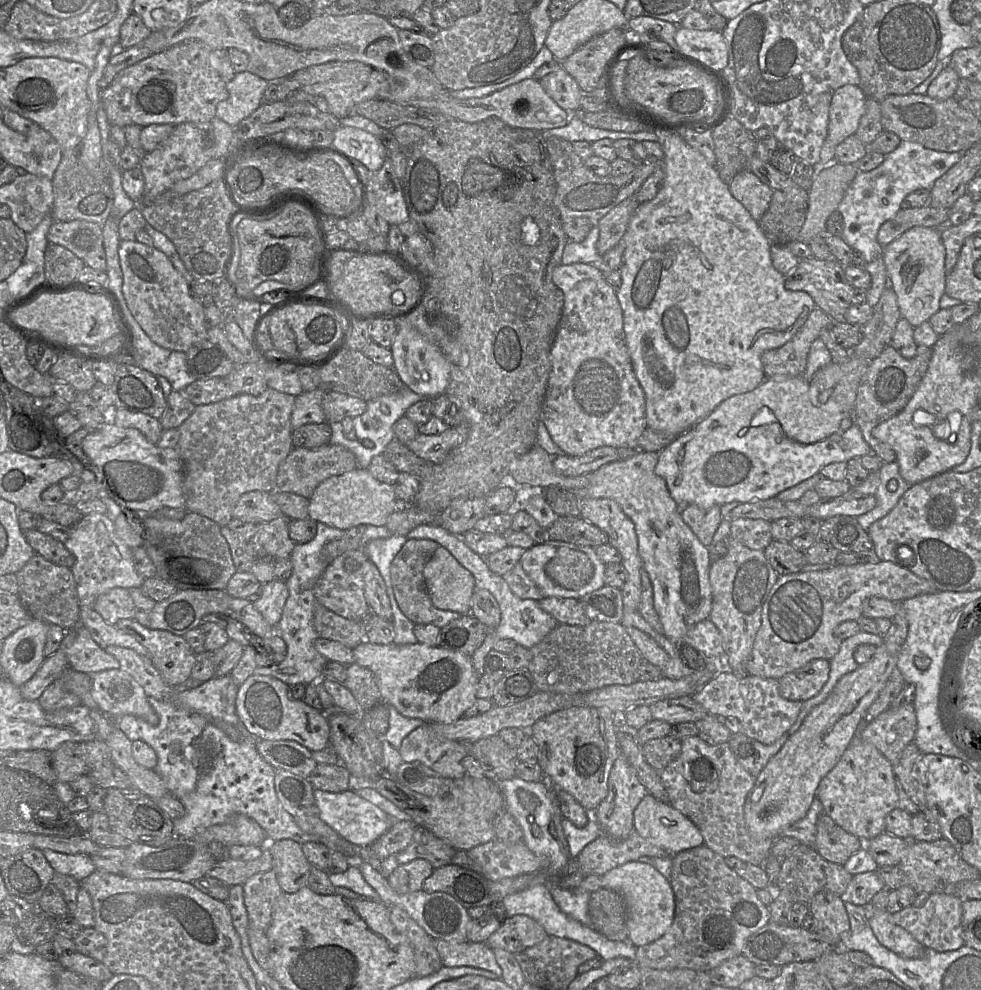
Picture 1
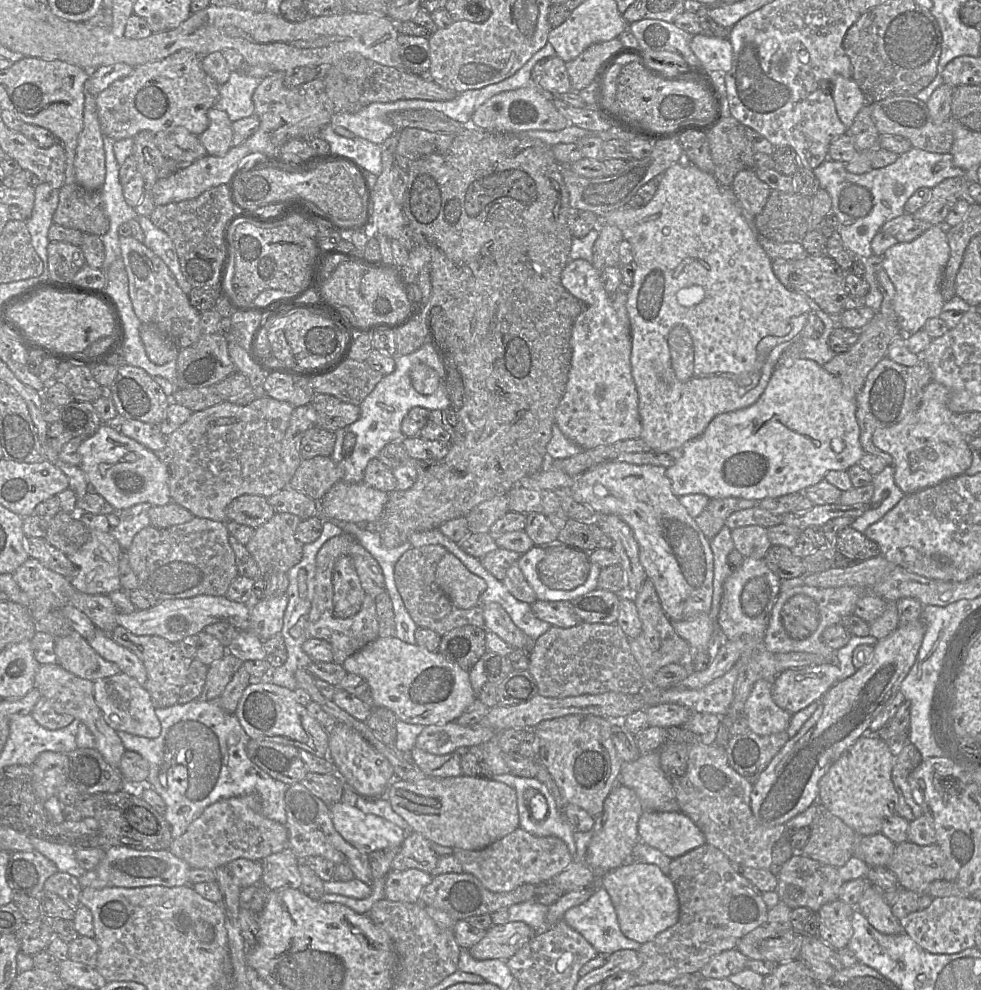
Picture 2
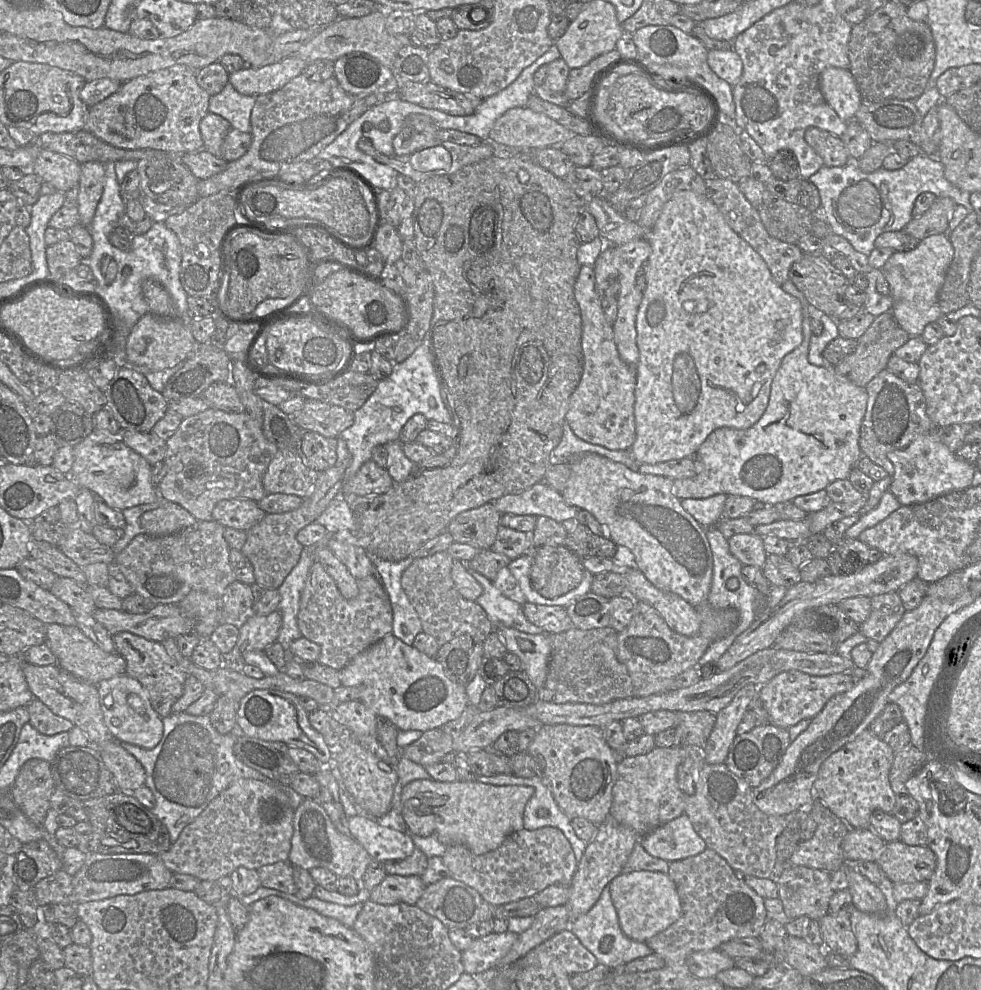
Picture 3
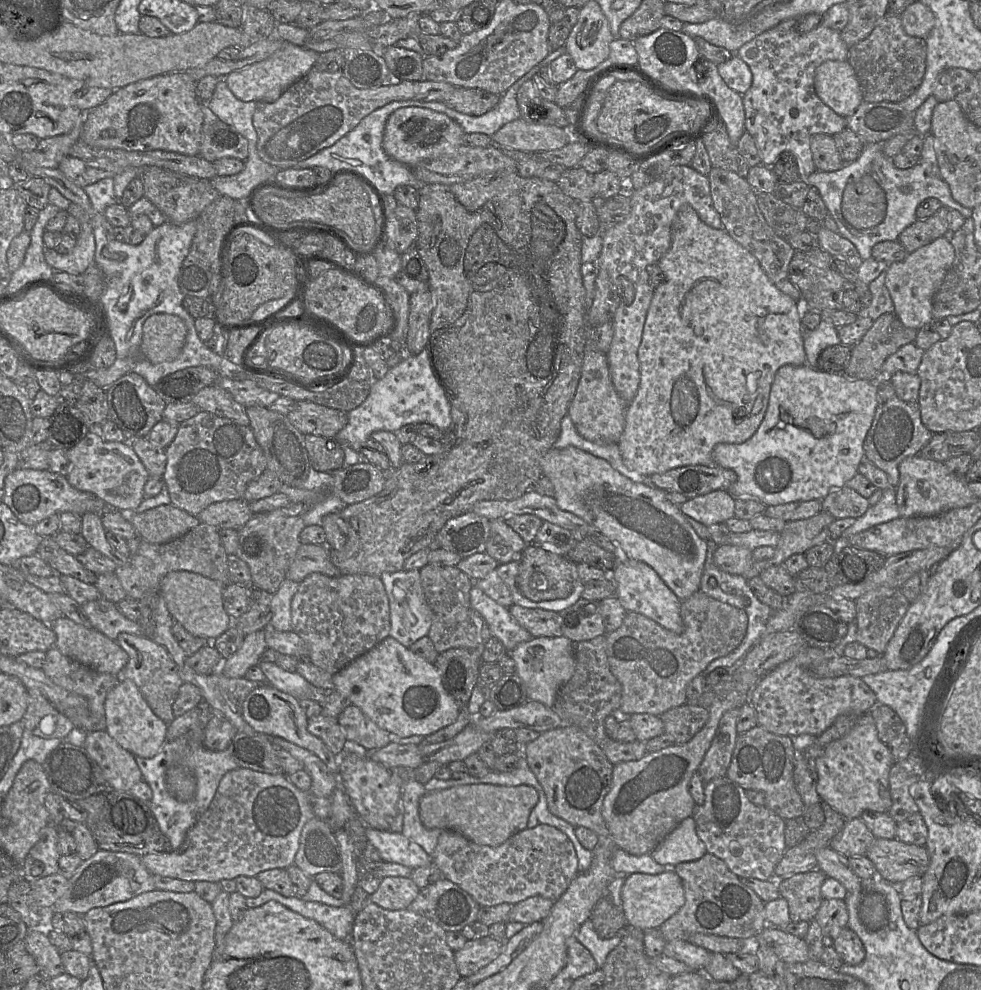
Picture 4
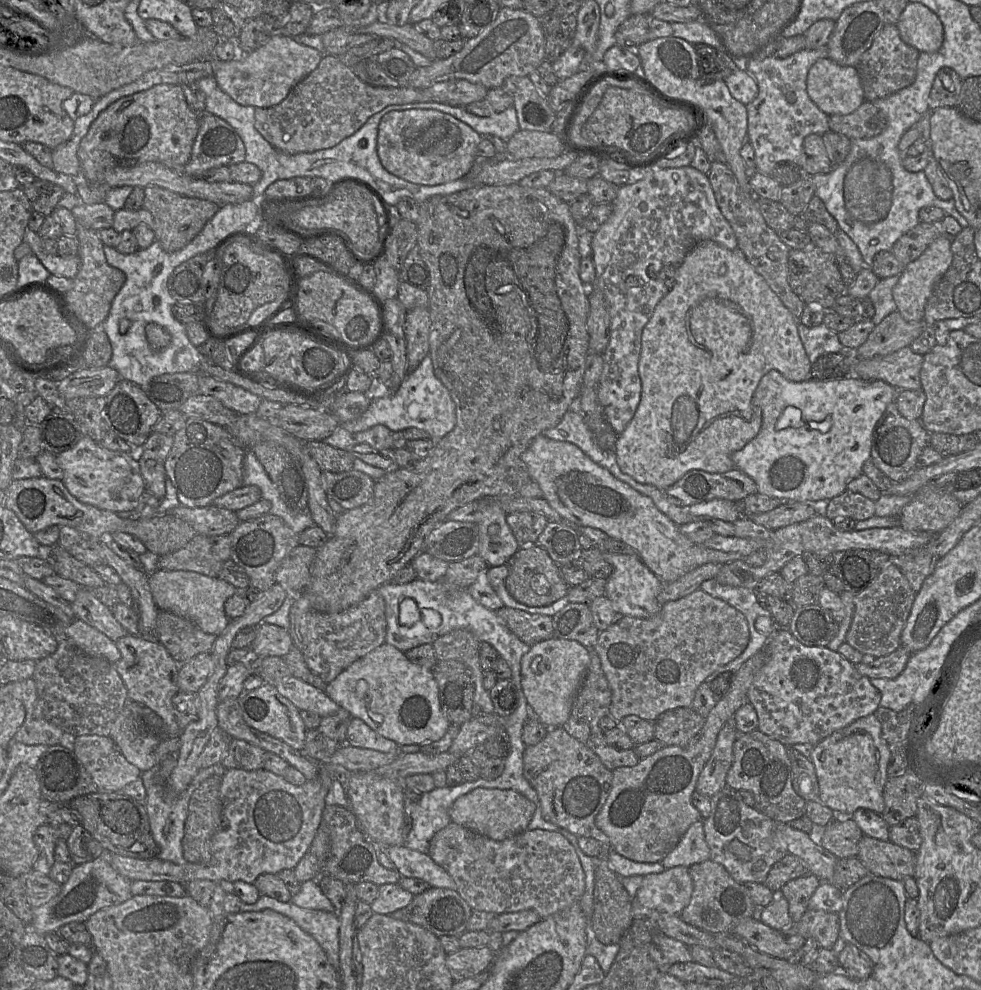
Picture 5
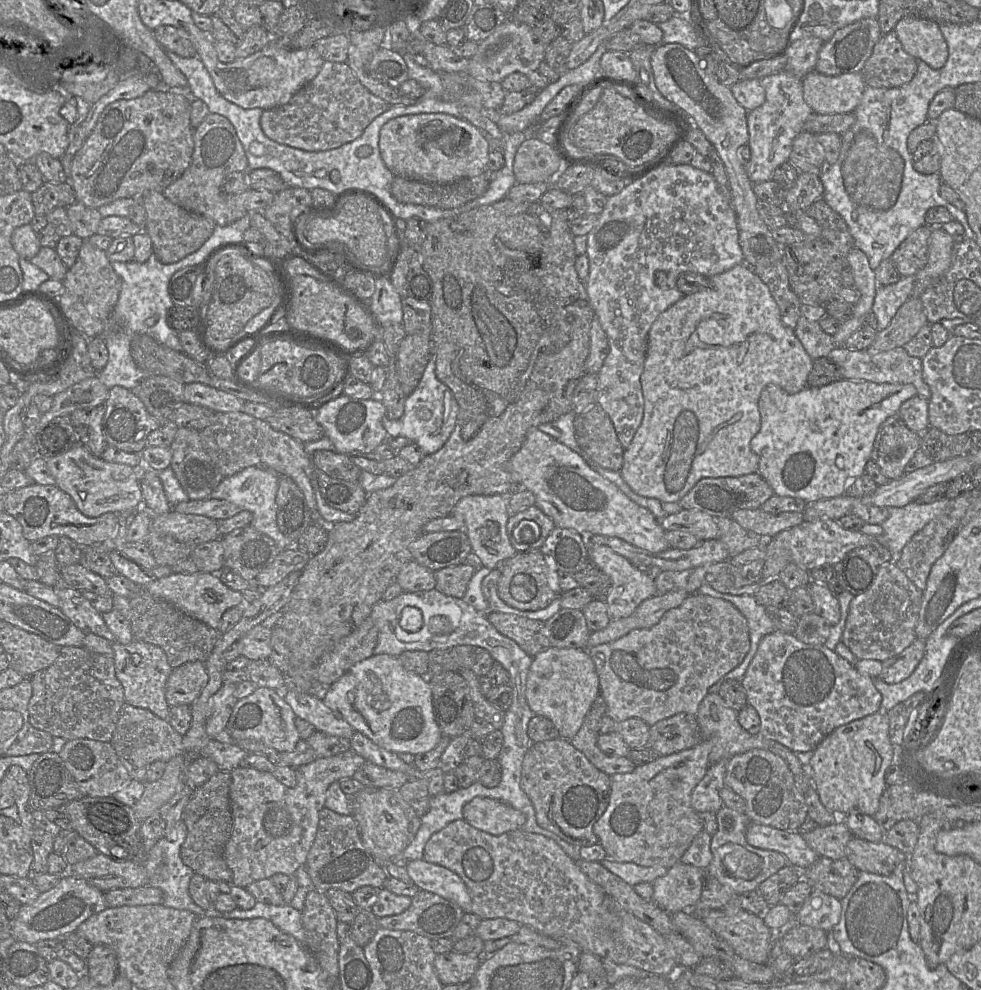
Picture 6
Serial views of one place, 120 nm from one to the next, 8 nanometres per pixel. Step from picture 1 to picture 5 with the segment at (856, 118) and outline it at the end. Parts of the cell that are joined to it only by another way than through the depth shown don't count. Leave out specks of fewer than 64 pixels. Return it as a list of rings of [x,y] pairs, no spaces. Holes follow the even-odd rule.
[[[829,58],[812,65],[807,76],[810,99],[828,116],[848,115],[864,101],[864,91],[857,70]]]

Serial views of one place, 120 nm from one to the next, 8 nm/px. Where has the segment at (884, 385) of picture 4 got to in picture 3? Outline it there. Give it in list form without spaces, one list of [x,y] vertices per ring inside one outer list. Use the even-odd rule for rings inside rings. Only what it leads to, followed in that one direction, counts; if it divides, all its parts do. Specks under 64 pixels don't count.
[[[886,368],[873,378],[865,389],[868,401],[861,424],[859,446],[862,455],[892,476],[894,466],[887,458],[887,454],[906,448],[917,437],[937,428],[927,415],[925,398],[918,382],[907,383]]]

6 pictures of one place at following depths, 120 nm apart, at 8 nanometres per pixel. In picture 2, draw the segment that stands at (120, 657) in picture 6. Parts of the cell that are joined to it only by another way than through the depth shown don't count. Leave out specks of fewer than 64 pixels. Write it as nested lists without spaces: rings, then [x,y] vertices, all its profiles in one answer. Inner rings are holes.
[[[117,625],[110,633],[118,645],[131,650],[144,664],[147,680],[144,685],[156,708],[167,708],[178,703],[181,691],[187,682],[188,662],[181,654],[177,644],[159,636],[137,636]]]

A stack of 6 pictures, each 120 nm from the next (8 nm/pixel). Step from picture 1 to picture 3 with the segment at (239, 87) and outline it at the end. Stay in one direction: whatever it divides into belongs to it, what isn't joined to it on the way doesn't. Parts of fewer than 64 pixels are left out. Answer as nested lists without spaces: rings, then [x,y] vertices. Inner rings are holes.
[[[230,82],[222,91],[209,99],[209,112],[226,119],[232,128],[241,132],[251,133],[251,111],[256,96],[240,94]]]

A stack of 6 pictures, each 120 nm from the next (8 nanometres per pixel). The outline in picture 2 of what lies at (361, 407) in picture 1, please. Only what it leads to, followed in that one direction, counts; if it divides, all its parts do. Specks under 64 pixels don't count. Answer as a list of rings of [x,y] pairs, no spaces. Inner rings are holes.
[[[315,394],[310,402],[316,413],[316,426],[335,432],[360,417],[360,407],[328,394]]]

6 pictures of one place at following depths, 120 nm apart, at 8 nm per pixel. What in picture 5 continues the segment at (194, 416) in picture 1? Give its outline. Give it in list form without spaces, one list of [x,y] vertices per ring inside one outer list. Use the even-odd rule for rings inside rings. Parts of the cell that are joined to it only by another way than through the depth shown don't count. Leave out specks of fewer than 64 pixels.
[[[188,417],[184,426],[174,434],[173,446],[165,459],[166,476],[176,489],[180,505],[195,508],[212,505],[214,500],[242,486],[243,460],[246,449],[236,445],[226,427],[222,427],[197,417]]]

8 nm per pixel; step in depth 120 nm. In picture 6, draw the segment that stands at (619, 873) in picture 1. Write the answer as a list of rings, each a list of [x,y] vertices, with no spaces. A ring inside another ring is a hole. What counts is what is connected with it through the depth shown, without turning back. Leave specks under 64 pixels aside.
[[[678,862],[652,883],[651,901],[669,914],[689,911],[701,897],[704,880],[705,870]]]

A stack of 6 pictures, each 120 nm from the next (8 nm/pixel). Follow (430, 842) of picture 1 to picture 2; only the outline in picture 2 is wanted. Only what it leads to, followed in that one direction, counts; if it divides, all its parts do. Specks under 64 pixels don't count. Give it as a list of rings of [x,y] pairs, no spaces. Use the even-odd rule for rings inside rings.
[[[409,830],[392,861],[392,870],[415,868],[430,874],[437,866],[438,859],[439,856],[432,849],[430,841],[420,833]]]

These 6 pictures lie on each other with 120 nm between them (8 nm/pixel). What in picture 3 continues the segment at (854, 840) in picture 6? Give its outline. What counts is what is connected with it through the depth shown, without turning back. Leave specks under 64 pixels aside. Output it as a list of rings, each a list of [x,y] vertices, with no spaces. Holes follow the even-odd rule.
[[[901,840],[888,842],[877,863],[893,883],[929,881],[937,857],[929,846],[911,846]]]

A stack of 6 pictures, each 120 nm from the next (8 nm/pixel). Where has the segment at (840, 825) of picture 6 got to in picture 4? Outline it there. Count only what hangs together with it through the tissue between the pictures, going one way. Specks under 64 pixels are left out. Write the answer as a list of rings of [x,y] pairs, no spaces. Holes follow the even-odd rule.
[[[861,817],[846,820],[843,829],[831,840],[829,848],[847,858],[866,855],[875,836]]]

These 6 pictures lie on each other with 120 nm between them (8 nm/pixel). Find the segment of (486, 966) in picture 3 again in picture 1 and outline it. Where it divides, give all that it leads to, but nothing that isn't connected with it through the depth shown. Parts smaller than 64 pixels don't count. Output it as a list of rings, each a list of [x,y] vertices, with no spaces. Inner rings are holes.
[[[520,914],[506,917],[486,944],[491,949],[500,948],[516,955],[542,943],[549,936],[539,922]]]

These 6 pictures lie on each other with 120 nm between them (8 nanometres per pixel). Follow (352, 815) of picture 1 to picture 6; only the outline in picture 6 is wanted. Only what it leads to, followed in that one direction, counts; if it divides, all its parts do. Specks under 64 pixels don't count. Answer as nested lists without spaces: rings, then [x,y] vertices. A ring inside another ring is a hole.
[[[424,859],[405,862],[404,866],[419,889],[457,904],[465,913],[472,912],[472,900],[468,888],[455,872]]]

